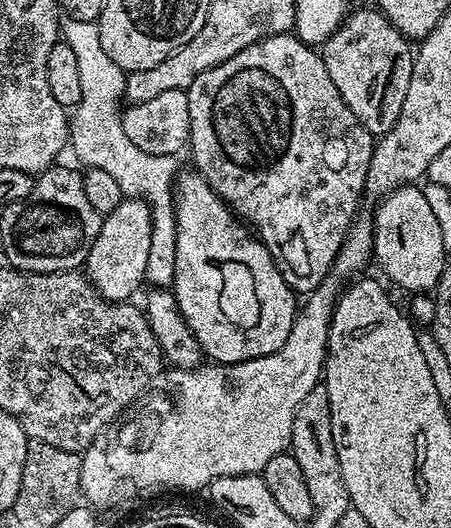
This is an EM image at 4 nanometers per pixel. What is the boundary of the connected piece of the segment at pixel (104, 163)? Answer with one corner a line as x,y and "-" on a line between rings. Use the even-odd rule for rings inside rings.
68,17
62,25
63,44
69,45
78,58
84,98
70,117
70,149
73,149
88,169
110,171
122,187
125,198
138,197
152,207
152,246
150,263
146,265
145,282
152,287
168,287
176,279
177,238
174,208
174,180
177,178
176,157
159,157
134,147
122,131
112,133
118,125
116,104
124,97
126,74
116,65
100,38
100,26
94,21
-
76,113
76,114
75,114
-
173,179
173,181
172,181

